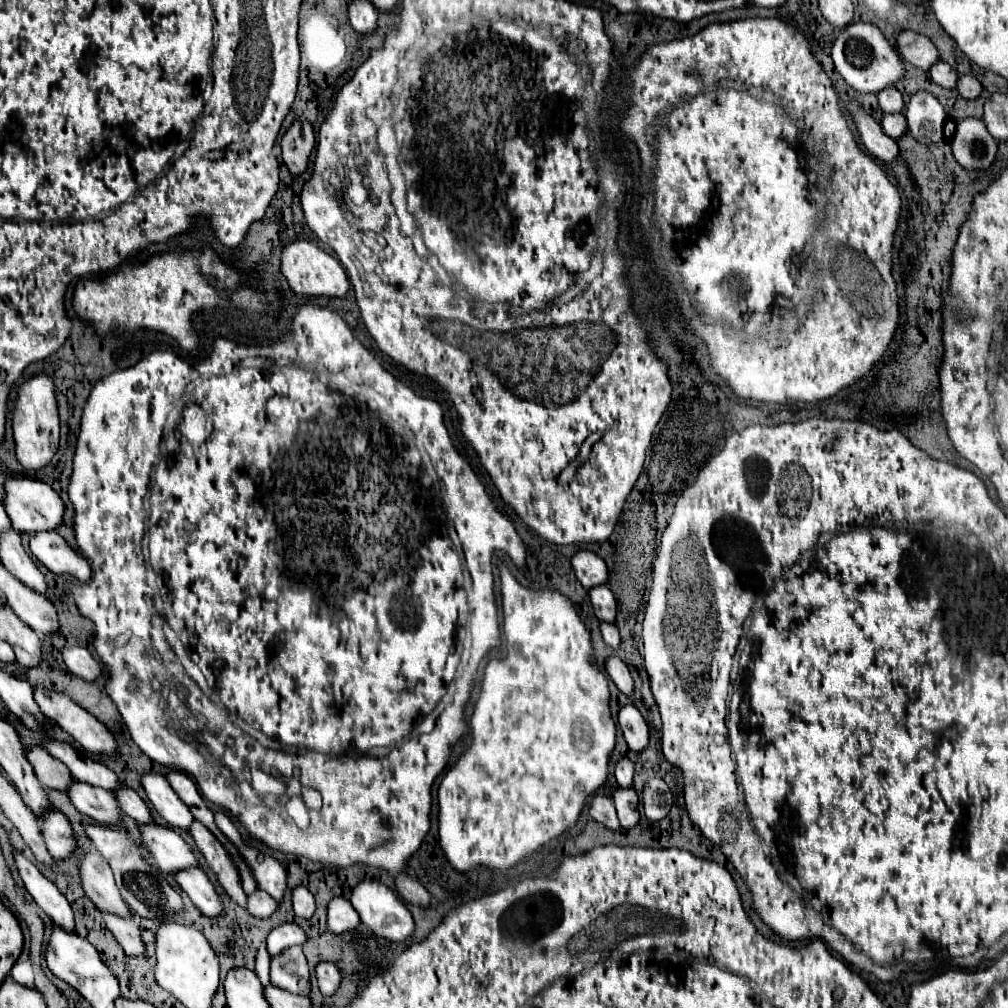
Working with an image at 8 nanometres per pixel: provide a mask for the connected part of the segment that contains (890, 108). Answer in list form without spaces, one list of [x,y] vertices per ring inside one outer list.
[[[886,87],[886,89],[878,91],[878,105],[884,113],[900,113],[904,109],[902,95],[896,87]]]

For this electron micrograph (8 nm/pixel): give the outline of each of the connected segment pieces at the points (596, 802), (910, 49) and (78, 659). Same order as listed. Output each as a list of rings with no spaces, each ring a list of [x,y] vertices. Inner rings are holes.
[[[596,795],[590,803],[590,817],[596,819],[598,823],[606,825],[608,829],[620,829],[620,823],[618,823],[618,817],[616,817],[616,809],[614,809],[614,803],[610,797],[606,795]]]
[[[900,31],[896,37],[896,47],[906,63],[924,71],[928,71],[930,65],[938,61],[938,51],[934,43],[926,35],[920,35],[916,31]]]
[[[80,645],[64,647],[62,661],[72,675],[82,677],[86,681],[98,681],[104,677],[100,663],[90,655],[90,651],[86,647],[80,647]]]

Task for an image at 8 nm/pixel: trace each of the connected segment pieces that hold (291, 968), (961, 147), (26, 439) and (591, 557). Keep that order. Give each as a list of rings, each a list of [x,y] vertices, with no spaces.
[[[290,947],[272,957],[270,961],[270,983],[296,995],[310,993],[310,971],[302,947]]]
[[[966,119],[956,123],[956,133],[950,141],[954,159],[972,171],[988,169],[996,157],[998,143],[988,133],[982,119]]]
[[[36,373],[18,387],[18,397],[12,409],[12,435],[16,443],[16,459],[24,469],[42,469],[50,463],[58,449],[58,403],[54,379],[46,373]]]
[[[578,551],[572,557],[572,567],[574,567],[576,579],[582,583],[584,589],[592,589],[608,581],[606,563],[592,551]]]

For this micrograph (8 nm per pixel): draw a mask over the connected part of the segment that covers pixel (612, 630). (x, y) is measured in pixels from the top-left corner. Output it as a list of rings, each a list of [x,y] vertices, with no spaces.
[[[600,623],[600,631],[602,631],[602,639],[608,647],[612,649],[618,649],[620,645],[620,633],[618,633],[618,627],[614,623]]]

